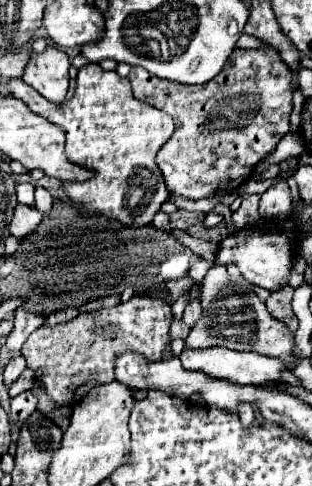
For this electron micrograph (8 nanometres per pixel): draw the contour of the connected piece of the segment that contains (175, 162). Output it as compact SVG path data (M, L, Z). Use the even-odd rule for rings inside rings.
M274 47L232 51L224 69L206 85L180 85L176 81L158 79L156 75L150 75L144 67L132 67L128 79L132 83L132 91L138 101L146 101L152 107L168 113L176 123L174 135L162 147L162 151L158 151L156 161L164 175L168 191L178 197L196 201L216 191L238 189L252 177L254 167L276 149L280 139L290 129L290 111L292 111L290 69L286 67L286 63L282 63Z

